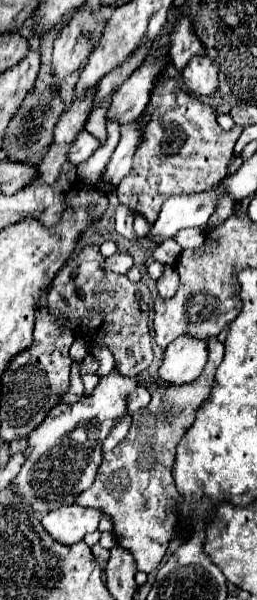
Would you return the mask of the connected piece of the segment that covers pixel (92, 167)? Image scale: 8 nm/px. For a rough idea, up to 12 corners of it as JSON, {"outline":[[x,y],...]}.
{"outline":[[106,123],[108,141],[80,163],[78,183],[92,189],[120,139],[118,123]]}

